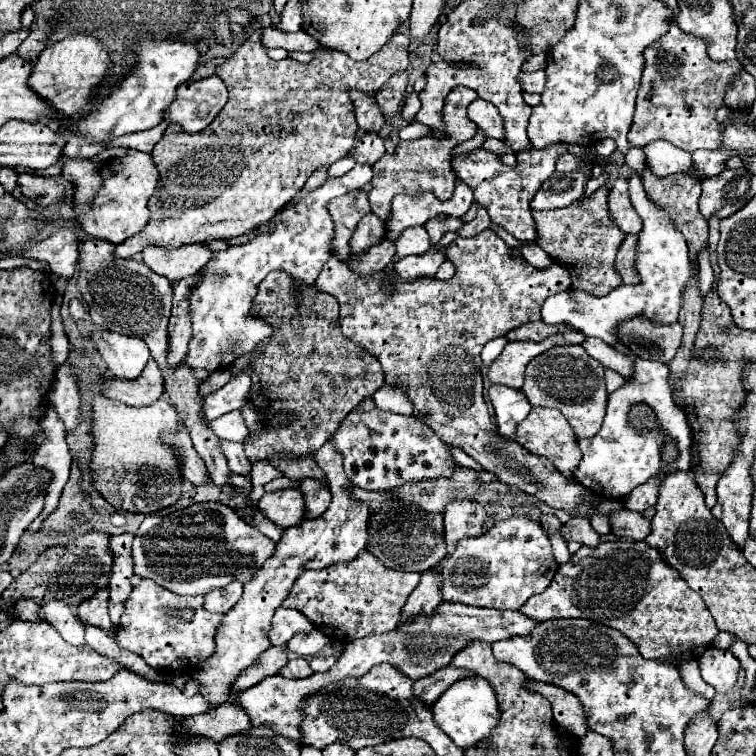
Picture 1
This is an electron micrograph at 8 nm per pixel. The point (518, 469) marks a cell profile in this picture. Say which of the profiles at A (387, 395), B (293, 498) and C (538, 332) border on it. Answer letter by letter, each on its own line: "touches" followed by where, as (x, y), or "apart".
A: touches (405, 392)
B: apart
C: touches (522, 324)

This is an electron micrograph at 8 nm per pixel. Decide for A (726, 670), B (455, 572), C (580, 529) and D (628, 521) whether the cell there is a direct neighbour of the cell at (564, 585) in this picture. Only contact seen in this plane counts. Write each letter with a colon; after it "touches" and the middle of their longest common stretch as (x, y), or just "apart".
A: touches (704, 652)
B: touches (543, 591)
C: touches (591, 545)
D: touches (634, 540)

